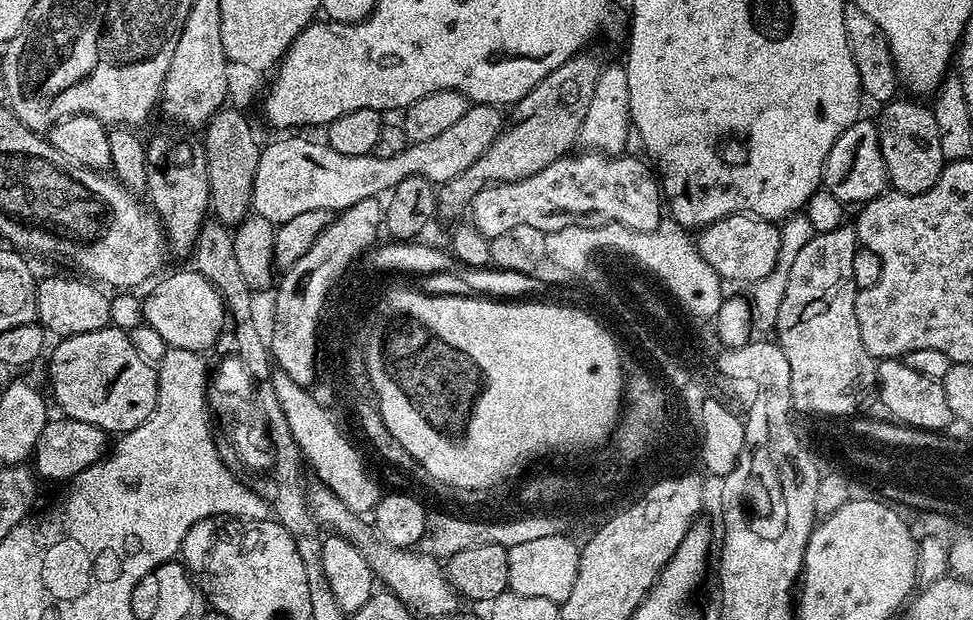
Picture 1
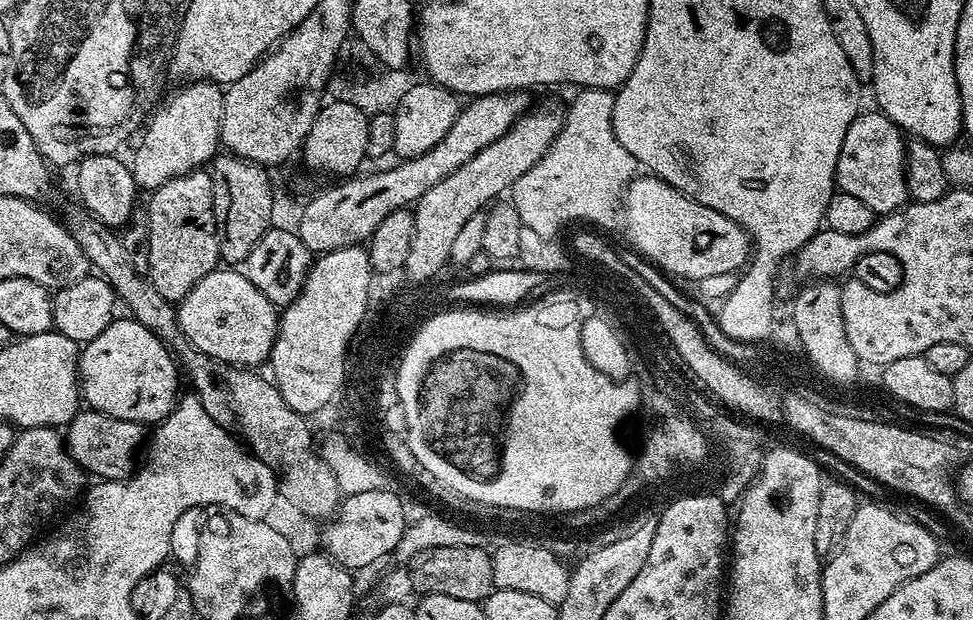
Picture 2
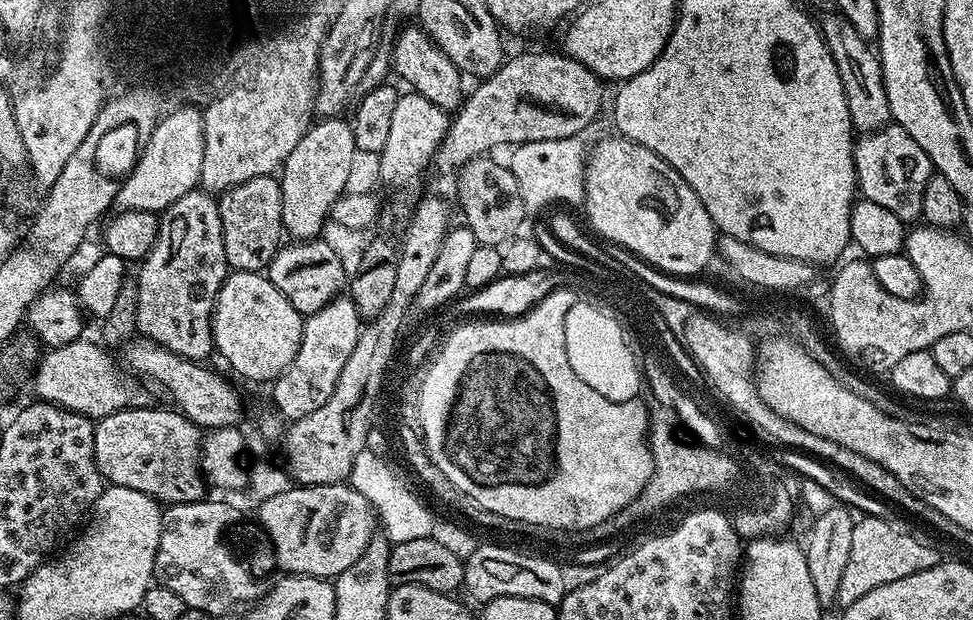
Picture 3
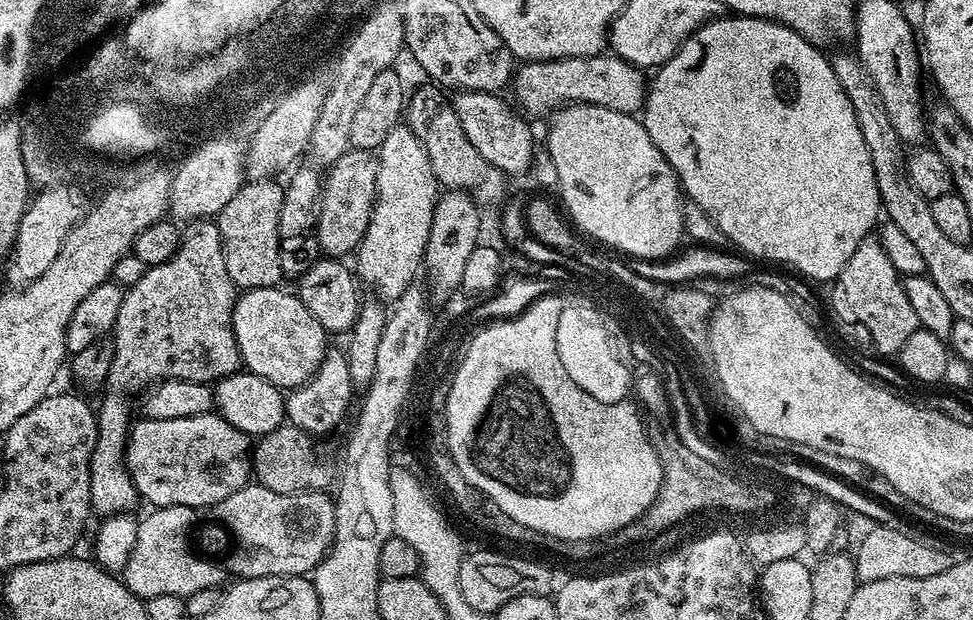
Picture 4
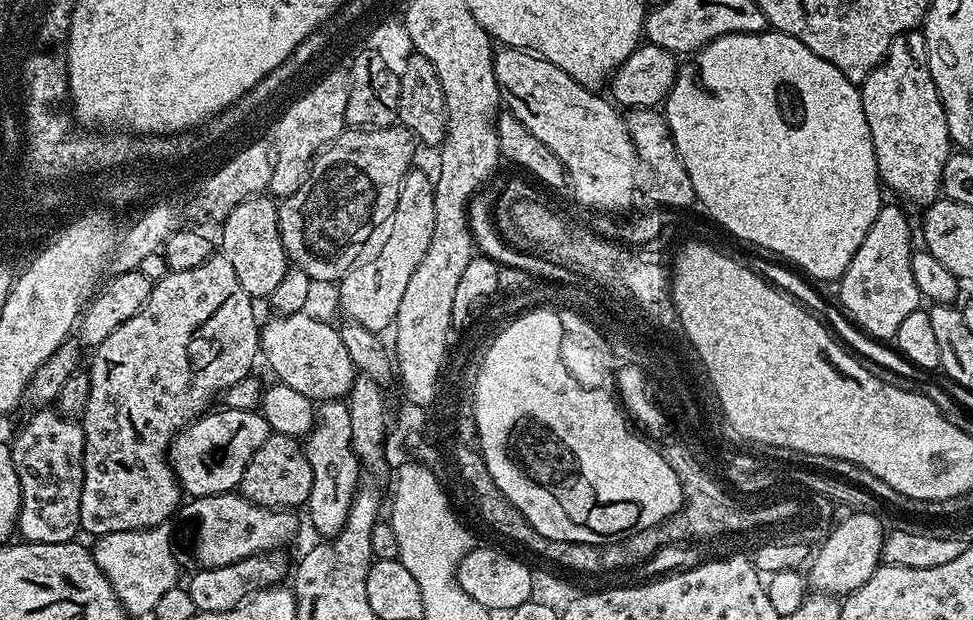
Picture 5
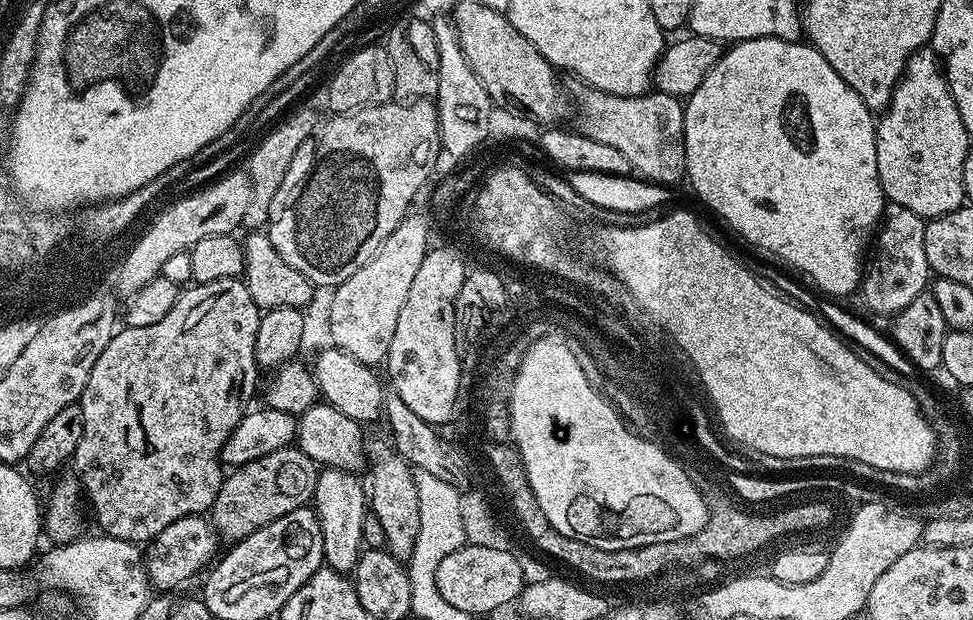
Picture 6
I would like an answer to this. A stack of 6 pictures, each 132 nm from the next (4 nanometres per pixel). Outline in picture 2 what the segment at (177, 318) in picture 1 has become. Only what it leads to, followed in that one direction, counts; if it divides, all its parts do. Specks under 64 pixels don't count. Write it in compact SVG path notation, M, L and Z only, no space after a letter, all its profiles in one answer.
M228 266L217 267L216 271L199 280L194 290L179 301L176 314L186 338L198 351L224 364L241 366L258 366L256 364L264 364L269 359L280 322L277 305L272 304L270 298L266 298L266 294L244 276L243 271Z

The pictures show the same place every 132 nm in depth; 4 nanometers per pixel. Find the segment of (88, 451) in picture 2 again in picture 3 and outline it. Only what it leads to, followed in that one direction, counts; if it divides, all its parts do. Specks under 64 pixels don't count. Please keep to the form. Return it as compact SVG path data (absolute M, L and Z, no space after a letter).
M123 408L95 421L94 458L98 470L109 485L138 490L165 505L205 499L202 430L180 412L168 408Z

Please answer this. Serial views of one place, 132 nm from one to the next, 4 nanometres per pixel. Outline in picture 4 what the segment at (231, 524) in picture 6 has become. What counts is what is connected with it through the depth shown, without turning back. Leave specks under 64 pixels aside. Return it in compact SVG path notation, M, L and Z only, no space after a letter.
M283 423L270 434L259 437L250 452L250 468L255 483L275 490L278 494L298 494L299 492L323 492L333 487L338 476L338 464L332 461L328 448L317 437L293 424Z

